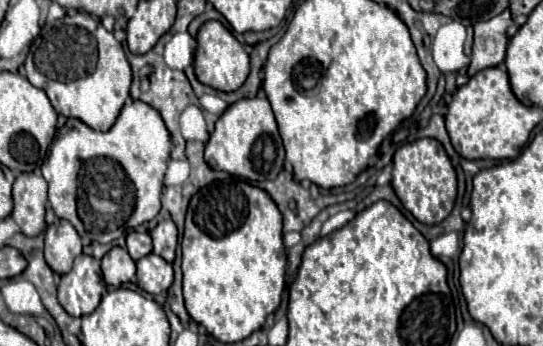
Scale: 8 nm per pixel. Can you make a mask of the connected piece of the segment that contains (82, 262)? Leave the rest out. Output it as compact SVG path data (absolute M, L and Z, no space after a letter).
M78 256L74 268L62 276L58 284L58 300L70 316L90 314L102 298L104 280L100 272L100 260L92 256Z

